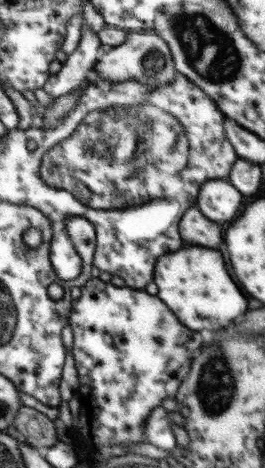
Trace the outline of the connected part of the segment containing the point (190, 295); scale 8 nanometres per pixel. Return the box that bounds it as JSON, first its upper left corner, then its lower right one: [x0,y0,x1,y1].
[155,247,247,331]

